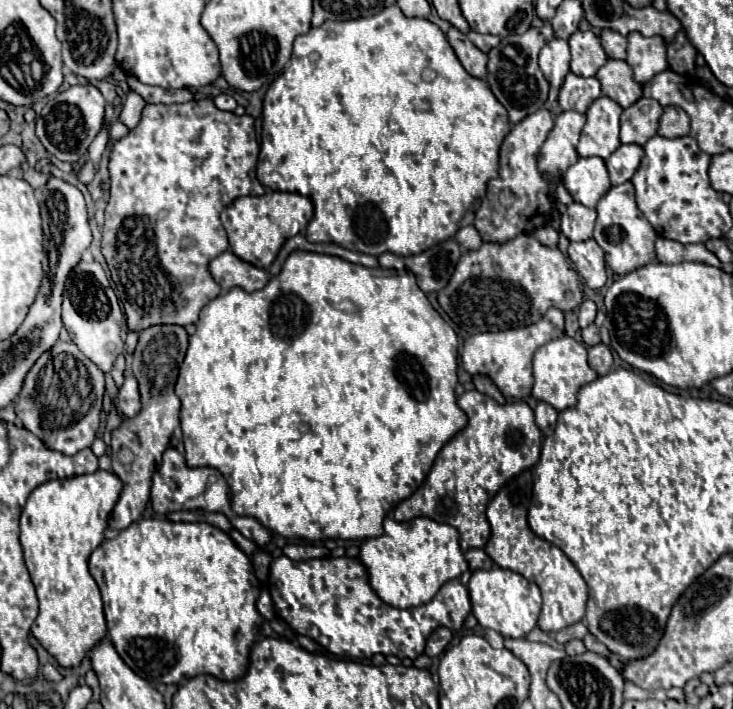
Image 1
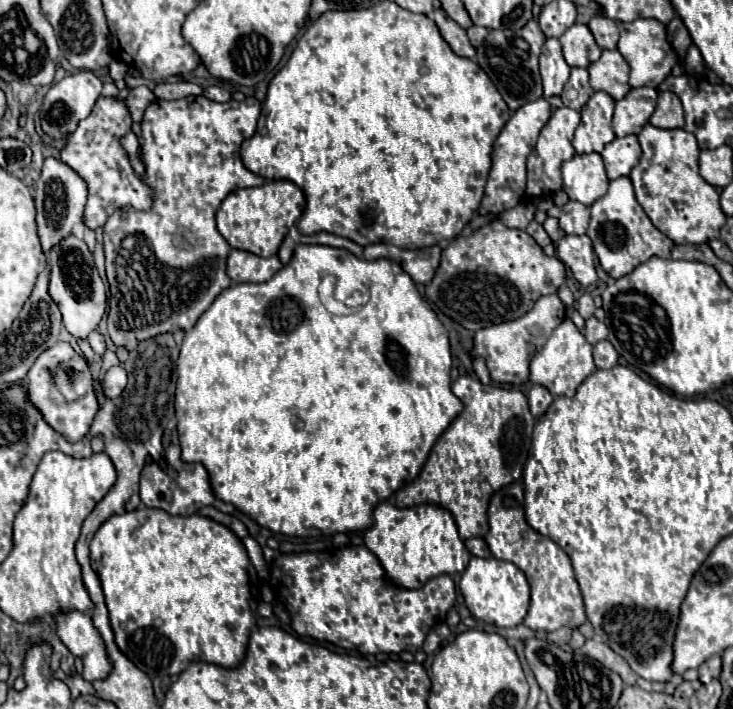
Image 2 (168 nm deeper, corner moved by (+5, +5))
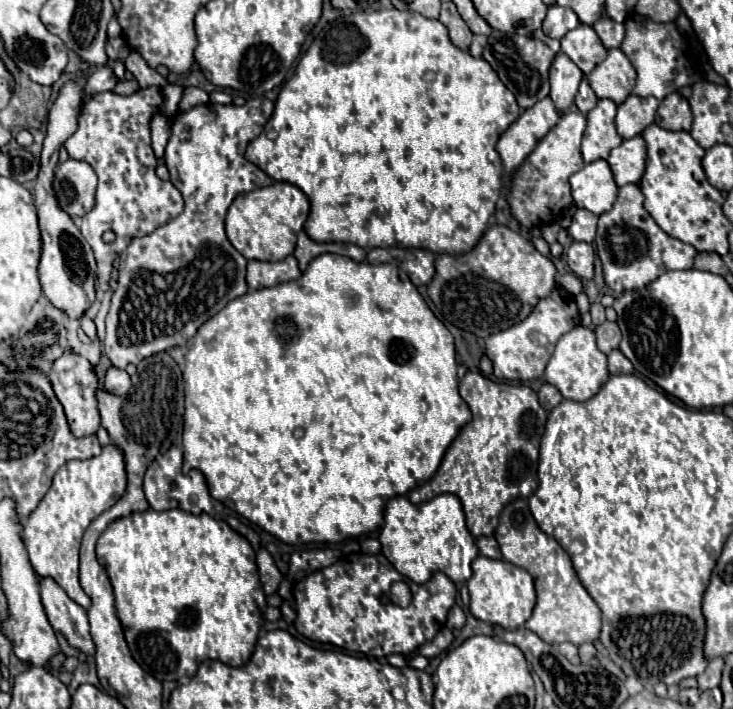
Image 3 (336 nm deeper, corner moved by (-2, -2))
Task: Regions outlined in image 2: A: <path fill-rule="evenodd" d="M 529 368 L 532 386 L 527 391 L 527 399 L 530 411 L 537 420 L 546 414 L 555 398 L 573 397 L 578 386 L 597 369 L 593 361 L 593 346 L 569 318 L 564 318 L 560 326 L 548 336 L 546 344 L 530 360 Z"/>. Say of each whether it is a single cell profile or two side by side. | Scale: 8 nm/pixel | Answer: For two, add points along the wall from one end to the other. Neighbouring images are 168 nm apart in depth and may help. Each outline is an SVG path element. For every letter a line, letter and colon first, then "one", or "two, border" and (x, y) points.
A: two, border (532, 385), (539, 384), (543, 386), (554, 398)

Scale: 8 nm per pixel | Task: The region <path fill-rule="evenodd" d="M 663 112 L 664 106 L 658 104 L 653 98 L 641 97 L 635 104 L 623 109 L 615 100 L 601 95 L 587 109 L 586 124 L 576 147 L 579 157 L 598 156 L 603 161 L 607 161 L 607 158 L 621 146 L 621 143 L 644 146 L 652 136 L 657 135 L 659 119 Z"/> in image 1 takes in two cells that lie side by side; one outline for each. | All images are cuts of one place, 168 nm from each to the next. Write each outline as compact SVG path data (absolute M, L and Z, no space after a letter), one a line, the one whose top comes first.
M601 95L590 104L586 113L586 124L576 147L579 157L598 156L607 161L622 143L620 142L621 113L623 108L619 103L605 95Z
M641 97L620 116L620 142L644 146L652 136L657 135L659 119L664 106L653 98Z

